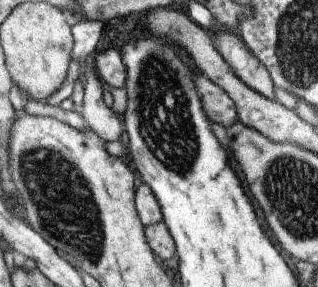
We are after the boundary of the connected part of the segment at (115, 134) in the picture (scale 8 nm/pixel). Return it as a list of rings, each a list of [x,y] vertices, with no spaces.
[[[89,59],[84,69],[86,81],[81,116],[90,129],[98,133],[98,137],[106,142],[116,141],[125,130],[123,121],[104,103],[103,91],[106,85],[98,77],[96,67],[91,62]]]

